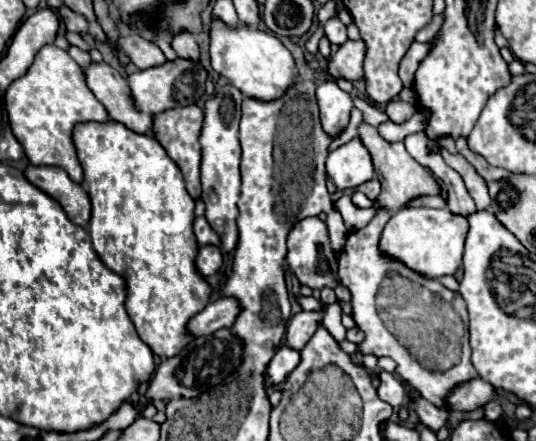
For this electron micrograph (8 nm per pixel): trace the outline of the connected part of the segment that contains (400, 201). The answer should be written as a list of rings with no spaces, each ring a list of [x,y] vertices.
[[[362,123],[358,127],[358,135],[360,135],[362,143],[366,145],[366,149],[370,151],[370,155],[372,155],[376,177],[382,183],[382,193],[376,199],[374,207],[384,207],[386,211],[396,213],[396,211],[400,211],[402,207],[406,207],[406,203],[410,203],[416,197],[438,195],[440,193],[438,181],[432,177],[432,173],[426,167],[422,167],[420,163],[416,163],[416,159],[406,151],[404,143],[388,143],[388,141],[384,141],[380,137],[378,129],[372,127],[372,125],[368,125],[368,123]]]

